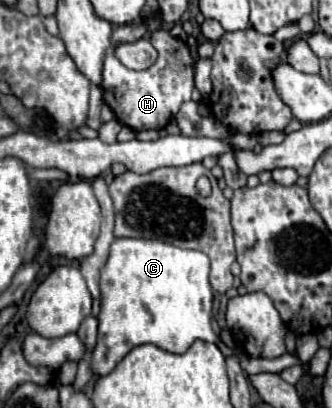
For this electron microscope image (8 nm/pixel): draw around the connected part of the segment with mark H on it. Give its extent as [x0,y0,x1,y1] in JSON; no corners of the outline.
[103,31,195,131]

